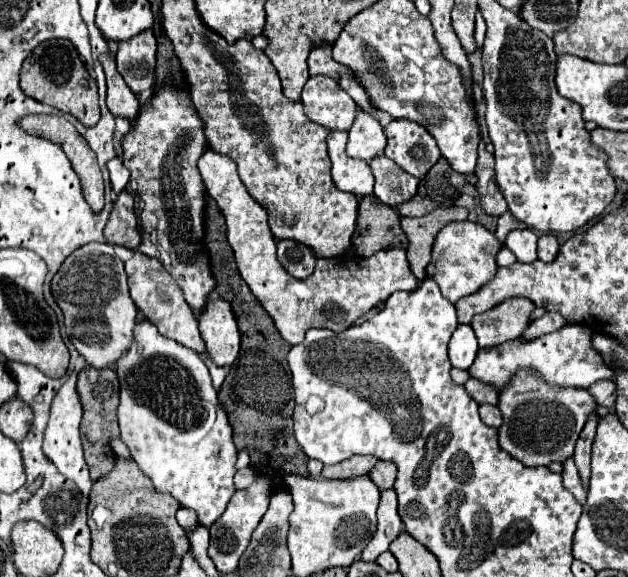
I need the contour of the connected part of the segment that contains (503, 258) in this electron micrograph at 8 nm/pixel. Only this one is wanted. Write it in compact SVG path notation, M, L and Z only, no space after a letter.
M503 246L496 257L498 267L508 267L517 261L516 256L510 249Z

